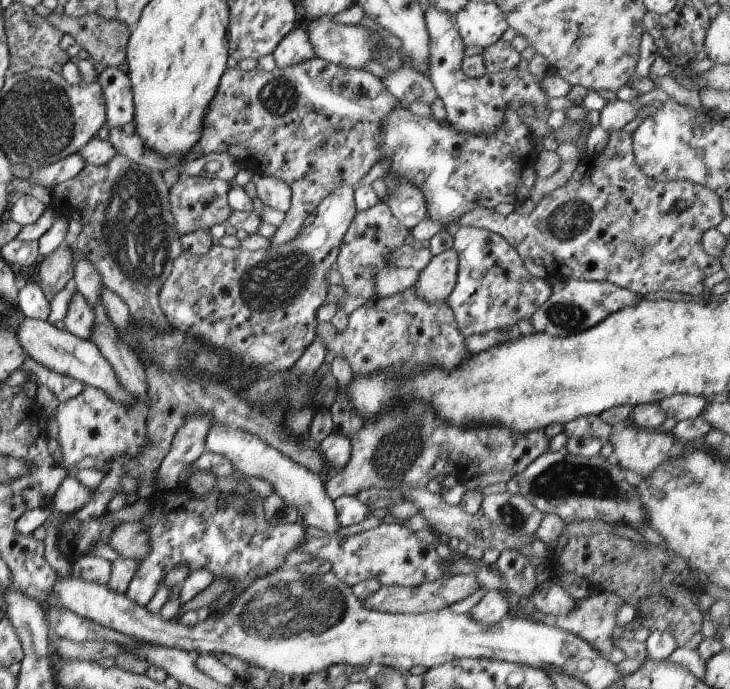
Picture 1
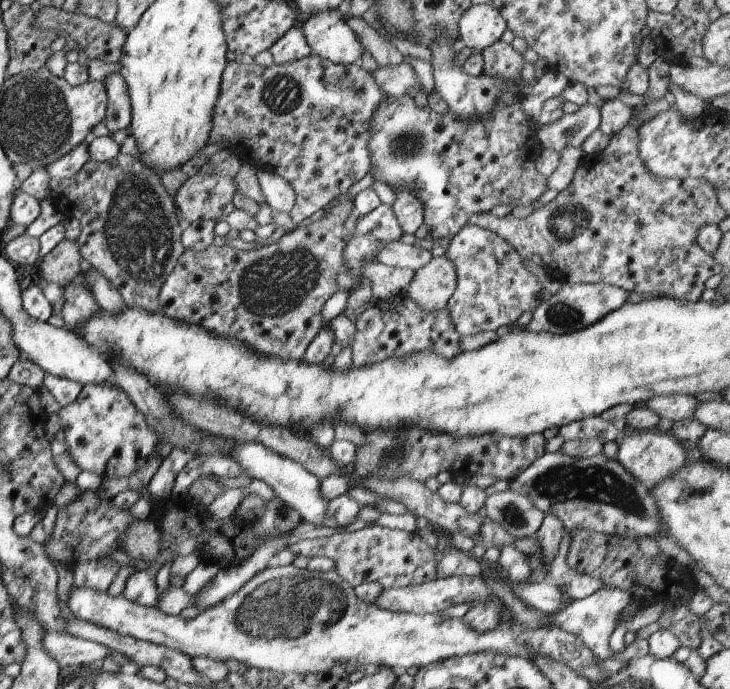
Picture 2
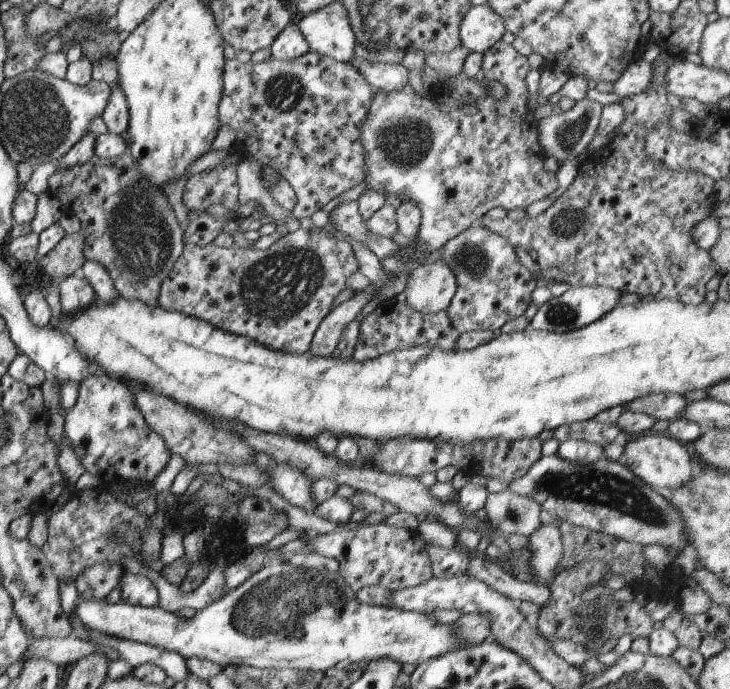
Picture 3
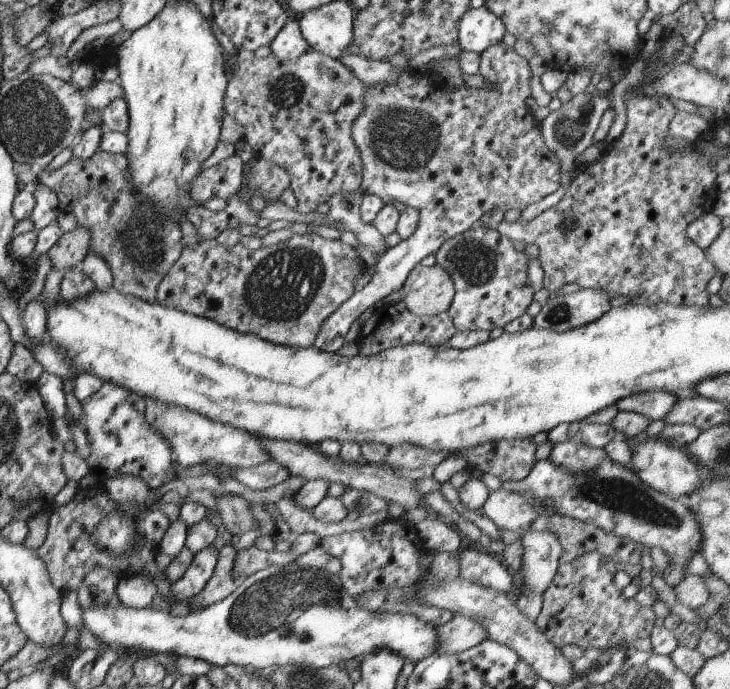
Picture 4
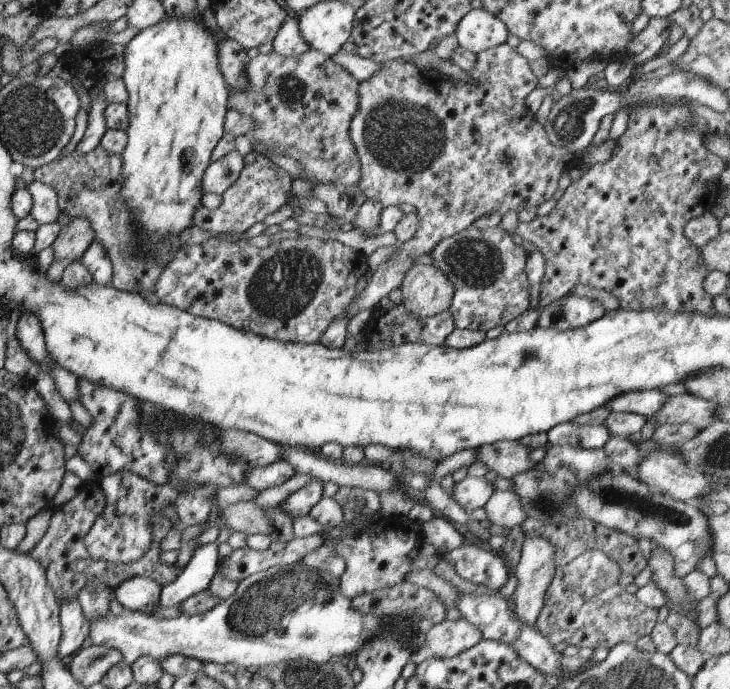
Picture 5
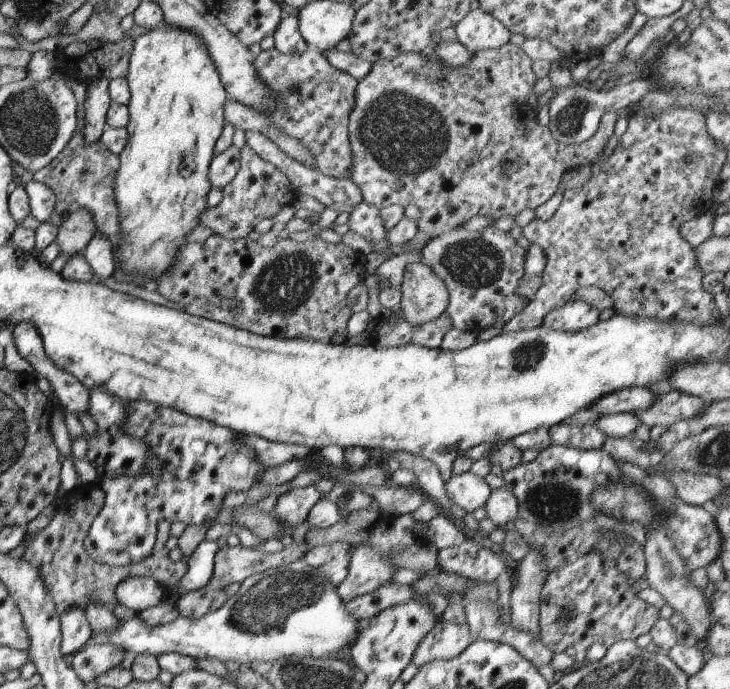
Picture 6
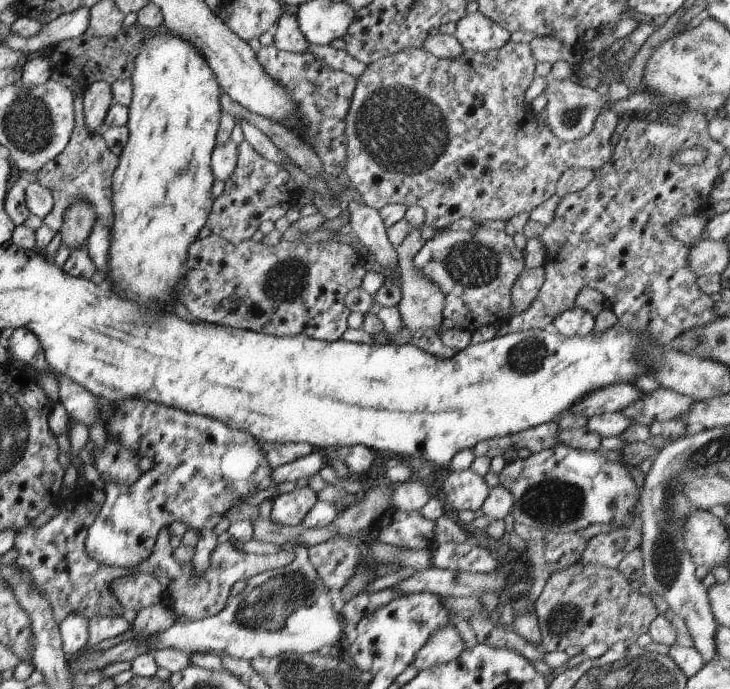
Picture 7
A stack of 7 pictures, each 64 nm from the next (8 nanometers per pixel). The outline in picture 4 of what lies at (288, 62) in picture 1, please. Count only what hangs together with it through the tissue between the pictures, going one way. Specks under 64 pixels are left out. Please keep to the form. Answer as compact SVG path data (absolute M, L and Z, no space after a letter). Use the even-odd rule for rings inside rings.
M289 17L268 46L271 54L282 61L293 60L309 50L308 44L301 36L298 22Z

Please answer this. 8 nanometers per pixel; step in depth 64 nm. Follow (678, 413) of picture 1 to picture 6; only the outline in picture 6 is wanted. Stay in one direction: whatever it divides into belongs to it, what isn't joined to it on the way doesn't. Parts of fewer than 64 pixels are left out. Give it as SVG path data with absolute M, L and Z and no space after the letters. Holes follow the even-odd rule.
M645 387L615 389L600 396L590 404L591 412L604 415L607 413L631 413L637 409L646 409L657 395Z

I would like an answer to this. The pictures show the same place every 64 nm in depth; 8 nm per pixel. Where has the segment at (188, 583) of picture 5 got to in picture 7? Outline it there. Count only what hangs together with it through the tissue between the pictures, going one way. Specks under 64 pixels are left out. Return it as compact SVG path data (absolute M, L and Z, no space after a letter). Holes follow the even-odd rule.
M138 398L115 401L111 404L112 413L104 424L106 434L118 442L119 446L130 450L139 458L149 458L152 466L141 473L131 486L106 483L102 508L96 514L84 538L84 551L98 563L119 566L122 569L132 567L149 556L159 530L167 528L171 522L183 522L187 529L199 531L198 549L190 564L194 568L194 578L197 575L201 576L208 567L211 551L217 544L213 528L217 526L223 514L233 504L238 505L251 494L261 492L272 485L272 469L267 464L266 456L250 434L232 429L219 419Z

